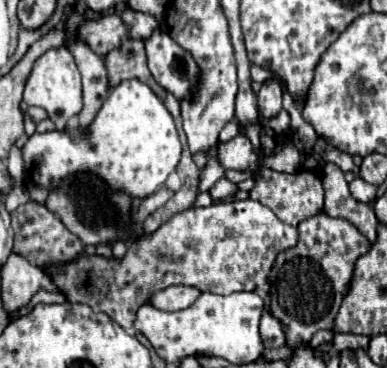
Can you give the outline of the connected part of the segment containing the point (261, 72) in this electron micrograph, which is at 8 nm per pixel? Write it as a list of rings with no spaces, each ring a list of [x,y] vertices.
[[[252,65],[250,73],[252,73],[252,81],[256,81],[256,83],[264,83],[266,79],[270,79],[270,77],[274,79],[274,77],[276,77],[274,71],[270,71],[270,69],[266,69],[266,67],[260,67],[260,65]]]

